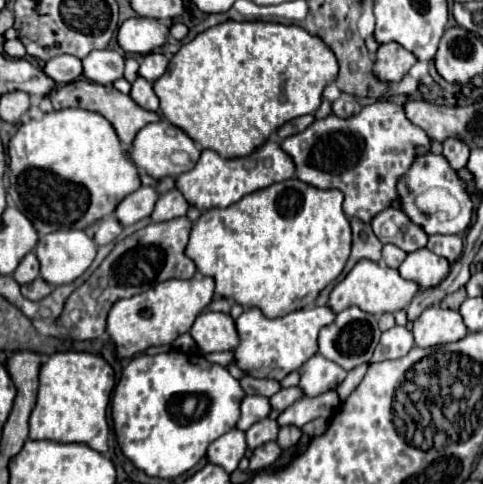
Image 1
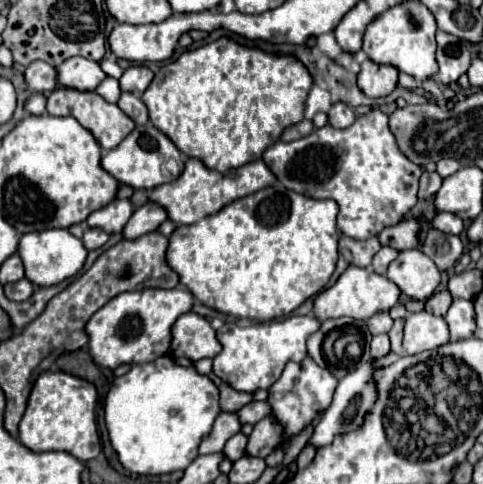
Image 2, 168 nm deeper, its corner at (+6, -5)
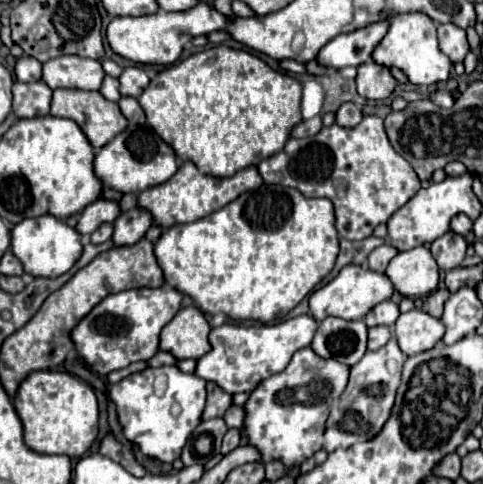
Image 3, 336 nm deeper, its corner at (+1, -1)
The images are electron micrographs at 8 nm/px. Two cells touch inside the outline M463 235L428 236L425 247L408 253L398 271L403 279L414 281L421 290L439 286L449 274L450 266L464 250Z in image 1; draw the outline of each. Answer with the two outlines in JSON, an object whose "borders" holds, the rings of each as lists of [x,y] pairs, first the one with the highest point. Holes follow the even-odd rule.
{"borders":[[[[441,235],[428,236],[427,249],[435,255],[445,257],[449,264],[454,264],[461,257],[464,250],[465,239],[463,235]]],[[[422,247],[408,253],[398,271],[403,279],[414,281],[421,290],[439,286],[450,271],[449,261]]]]}

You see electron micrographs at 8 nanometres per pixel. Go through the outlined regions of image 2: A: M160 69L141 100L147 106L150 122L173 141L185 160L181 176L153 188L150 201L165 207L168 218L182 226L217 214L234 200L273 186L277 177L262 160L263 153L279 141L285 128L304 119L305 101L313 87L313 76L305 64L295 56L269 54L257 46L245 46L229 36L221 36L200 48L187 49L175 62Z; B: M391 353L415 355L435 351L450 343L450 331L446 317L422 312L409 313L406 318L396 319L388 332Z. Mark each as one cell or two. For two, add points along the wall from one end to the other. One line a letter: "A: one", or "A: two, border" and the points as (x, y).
A: two, border (185, 158), (198, 157), (211, 169), (223, 172), (253, 159), (261, 159)
B: two, border (406, 318), (404, 320), (401, 341), (404, 354)

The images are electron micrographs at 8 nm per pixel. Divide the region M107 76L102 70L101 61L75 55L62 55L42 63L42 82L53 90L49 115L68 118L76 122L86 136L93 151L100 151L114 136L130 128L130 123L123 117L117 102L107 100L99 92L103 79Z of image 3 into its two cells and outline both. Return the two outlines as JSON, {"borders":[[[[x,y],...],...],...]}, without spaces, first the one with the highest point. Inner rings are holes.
{"borders":[[[[62,55],[42,63],[42,82],[53,91],[60,88],[99,91],[107,76],[101,61],[75,55]]],[[[56,89],[53,91],[49,115],[68,118],[68,120],[76,122],[86,136],[87,142],[92,145],[94,152],[100,151],[100,148],[110,142],[114,136],[123,132],[124,129],[130,128],[130,123],[123,117],[117,102],[107,100],[99,91]]]]}

